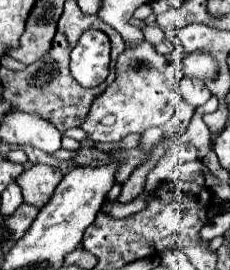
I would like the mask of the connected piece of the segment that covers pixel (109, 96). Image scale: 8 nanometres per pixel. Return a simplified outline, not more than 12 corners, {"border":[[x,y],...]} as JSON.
{"border":[[143,40],[81,124],[119,142],[173,116],[173,64]]}

